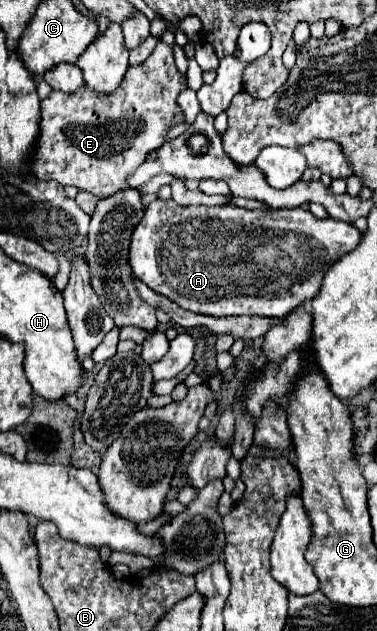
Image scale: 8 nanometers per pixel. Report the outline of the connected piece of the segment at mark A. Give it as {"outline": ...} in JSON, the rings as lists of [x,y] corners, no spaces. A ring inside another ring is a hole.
{"outline":[[[155,199],[143,211],[139,225],[133,229],[129,245],[129,265],[133,275],[147,287],[175,301],[181,309],[211,317],[259,315],[285,317],[307,301],[315,299],[325,271],[343,255],[361,243],[357,227],[333,217],[317,219],[307,209],[249,211],[235,205],[181,207],[171,199]]]}

